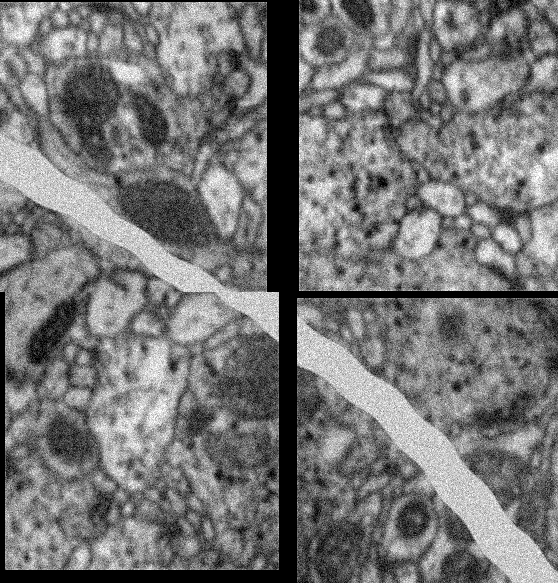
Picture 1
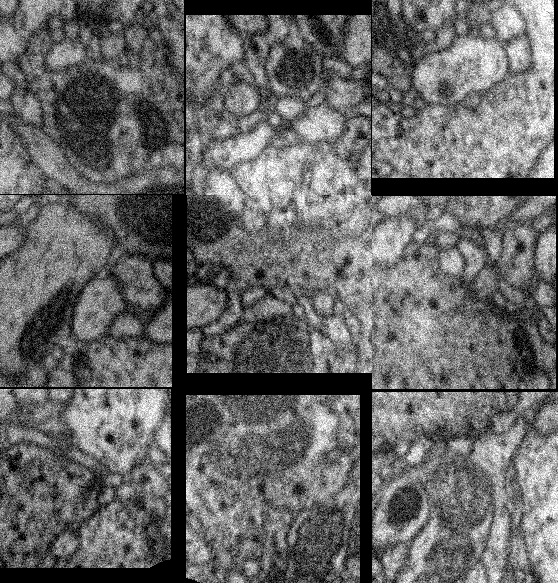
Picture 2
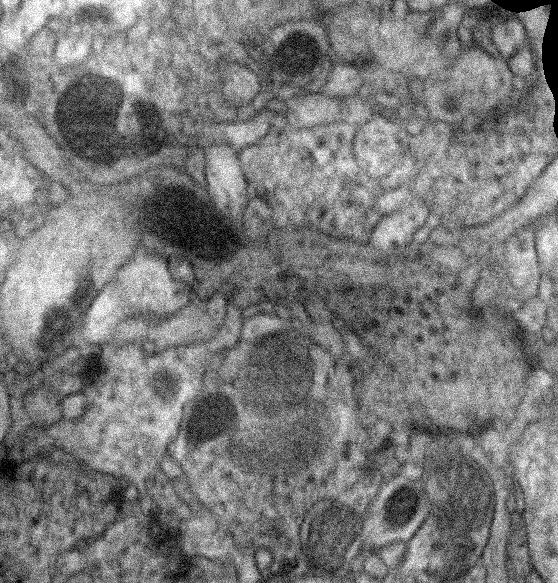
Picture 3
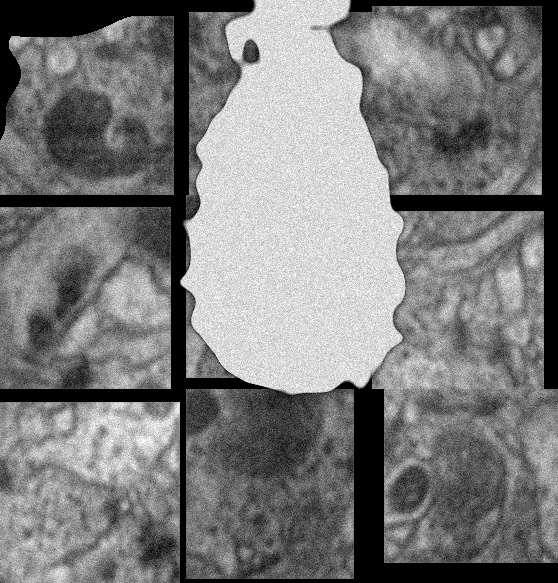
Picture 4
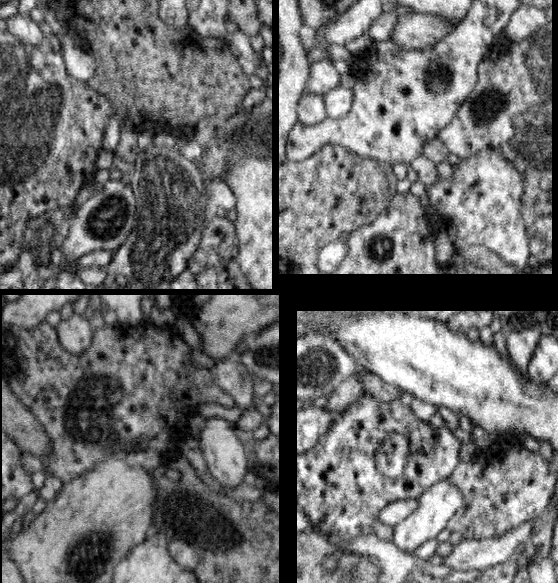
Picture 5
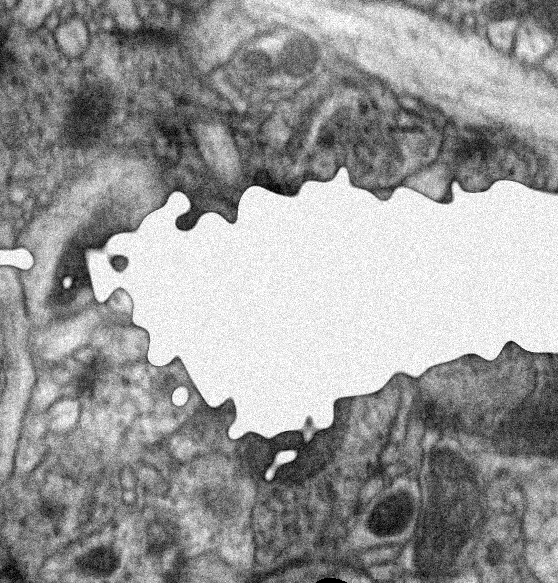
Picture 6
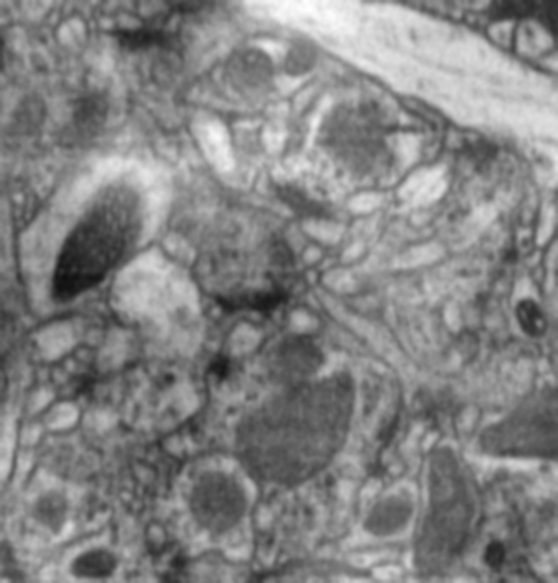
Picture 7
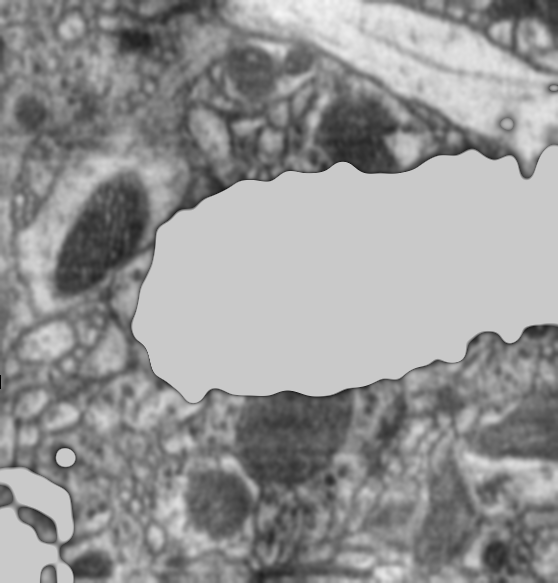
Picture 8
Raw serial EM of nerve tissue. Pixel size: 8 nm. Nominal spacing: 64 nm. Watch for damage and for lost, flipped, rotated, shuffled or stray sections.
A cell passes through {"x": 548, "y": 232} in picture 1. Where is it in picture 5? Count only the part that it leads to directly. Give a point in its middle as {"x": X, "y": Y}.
{"x": 241, "y": 9}

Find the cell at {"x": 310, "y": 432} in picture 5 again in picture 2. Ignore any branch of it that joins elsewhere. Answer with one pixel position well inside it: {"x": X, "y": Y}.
{"x": 323, "y": 123}

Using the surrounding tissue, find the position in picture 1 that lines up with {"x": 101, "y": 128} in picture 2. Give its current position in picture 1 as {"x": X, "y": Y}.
{"x": 101, "y": 117}

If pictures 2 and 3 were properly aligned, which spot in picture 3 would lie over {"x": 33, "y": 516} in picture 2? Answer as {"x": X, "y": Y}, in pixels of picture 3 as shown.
{"x": 48, "y": 531}

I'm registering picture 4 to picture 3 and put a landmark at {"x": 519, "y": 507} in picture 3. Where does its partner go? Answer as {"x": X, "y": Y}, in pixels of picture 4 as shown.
{"x": 530, "y": 487}

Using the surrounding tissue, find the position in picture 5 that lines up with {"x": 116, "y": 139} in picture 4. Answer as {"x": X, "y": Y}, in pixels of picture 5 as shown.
{"x": 130, "y": 417}

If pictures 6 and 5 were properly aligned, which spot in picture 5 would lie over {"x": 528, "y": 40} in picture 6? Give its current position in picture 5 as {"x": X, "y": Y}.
{"x": 546, "y": 351}

